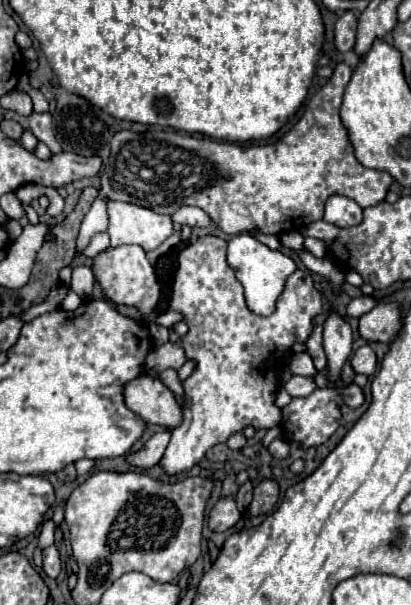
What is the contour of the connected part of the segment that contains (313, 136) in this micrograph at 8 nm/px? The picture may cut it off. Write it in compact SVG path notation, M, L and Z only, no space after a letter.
M339 62L329 82L313 94L293 130L269 144L233 144L195 138L175 130L115 132L111 156L101 172L99 196L81 224L77 254L89 246L95 234L107 232L105 198L133 202L167 216L179 206L199 206L225 234L233 236L255 226L265 234L301 230L309 222L323 218L325 200L333 194L343 194L361 208L377 206L385 200L393 178L391 174L365 168L355 158L349 132L339 116L343 92L351 76L353 70Z

